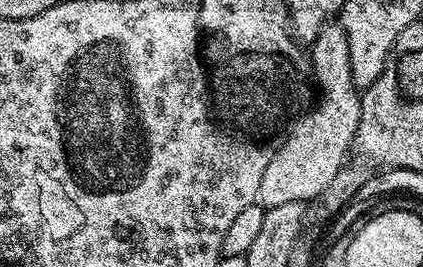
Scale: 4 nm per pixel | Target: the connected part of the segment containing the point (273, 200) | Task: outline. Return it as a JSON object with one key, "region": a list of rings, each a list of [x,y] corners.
{"region":[[[340,24],[324,25],[311,42],[311,77],[316,92],[317,89],[321,92],[321,98],[310,113],[302,112],[296,118],[298,121],[294,123],[289,138],[277,150],[272,150],[257,192],[257,201],[265,209],[279,207],[282,203],[312,201],[347,164],[348,157],[345,156],[349,149],[351,153],[354,148],[361,118],[361,93],[353,82],[347,35]]]}

